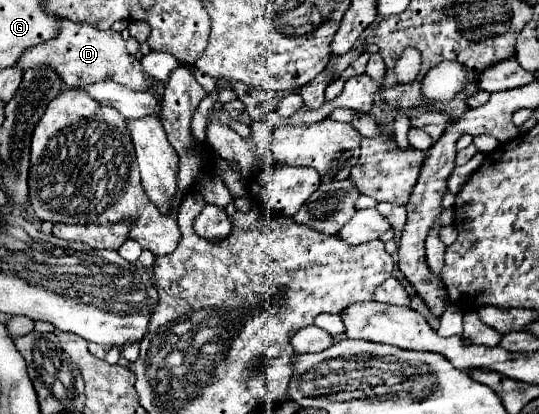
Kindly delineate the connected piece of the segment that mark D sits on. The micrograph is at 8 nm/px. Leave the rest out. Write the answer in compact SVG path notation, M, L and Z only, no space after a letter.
M61 20L61 32L55 38L25 50L25 54L21 56L17 66L21 70L51 66L69 88L83 88L91 82L113 80L113 82L123 84L131 90L145 92L155 82L151 76L147 76L143 72L141 62L127 52L125 40L121 38L119 32L97 30L91 24L79 24L79 22L73 22L73 20Z

